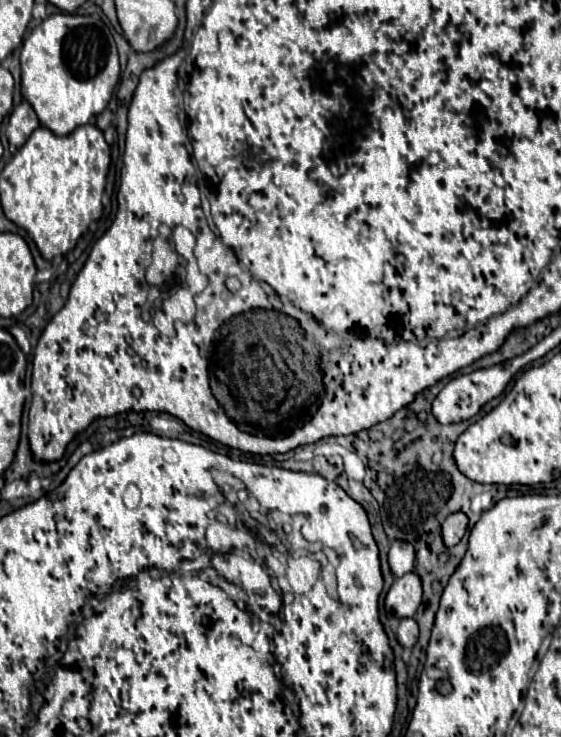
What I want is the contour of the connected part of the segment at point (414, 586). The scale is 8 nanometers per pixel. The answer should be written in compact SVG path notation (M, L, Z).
M409 572L393 582L385 596L385 610L395 618L413 618L421 604L421 580L415 572Z

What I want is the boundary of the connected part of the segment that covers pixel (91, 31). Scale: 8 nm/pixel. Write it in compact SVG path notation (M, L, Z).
M53 14L45 18L25 38L21 48L21 92L23 98L33 106L39 122L57 136L71 134L77 126L87 124L93 116L99 116L111 100L113 88L119 80L119 56L115 40L109 28L93 16L81 14Z

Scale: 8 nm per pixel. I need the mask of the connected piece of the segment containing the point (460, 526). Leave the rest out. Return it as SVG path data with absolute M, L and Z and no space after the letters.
M451 514L449 518L445 518L443 530L441 530L443 544L445 544L447 548L459 544L459 540L461 540L463 534L465 534L465 528L467 528L467 516L465 516L465 514Z

